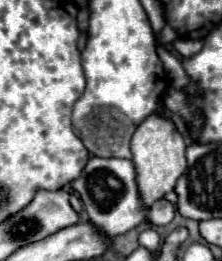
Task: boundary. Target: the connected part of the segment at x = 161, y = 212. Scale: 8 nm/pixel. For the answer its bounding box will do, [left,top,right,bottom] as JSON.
[146,200,176,226]

